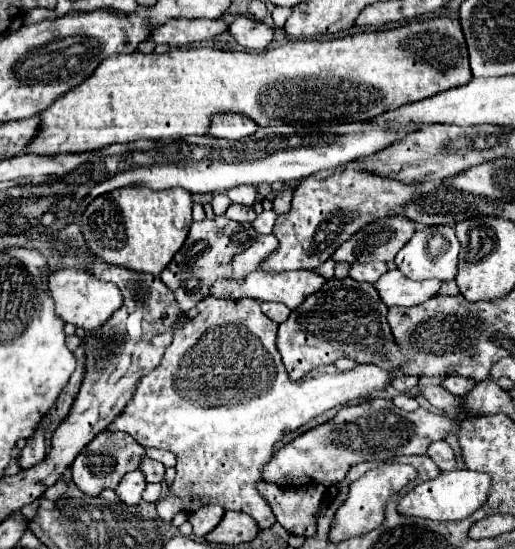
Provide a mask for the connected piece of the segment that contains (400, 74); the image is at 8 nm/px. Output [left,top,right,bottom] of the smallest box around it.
[24,18,472,156]

